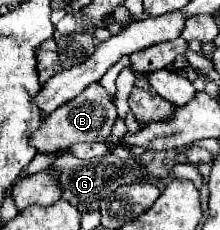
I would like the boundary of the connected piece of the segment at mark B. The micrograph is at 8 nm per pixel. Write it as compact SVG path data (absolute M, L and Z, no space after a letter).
M94 82L72 102L66 102L64 106L56 108L52 114L48 114L48 118L42 120L42 126L32 134L30 142L38 152L64 154L76 142L106 142L116 118L118 118L118 114L116 114L112 96L106 92L106 88L100 82Z

